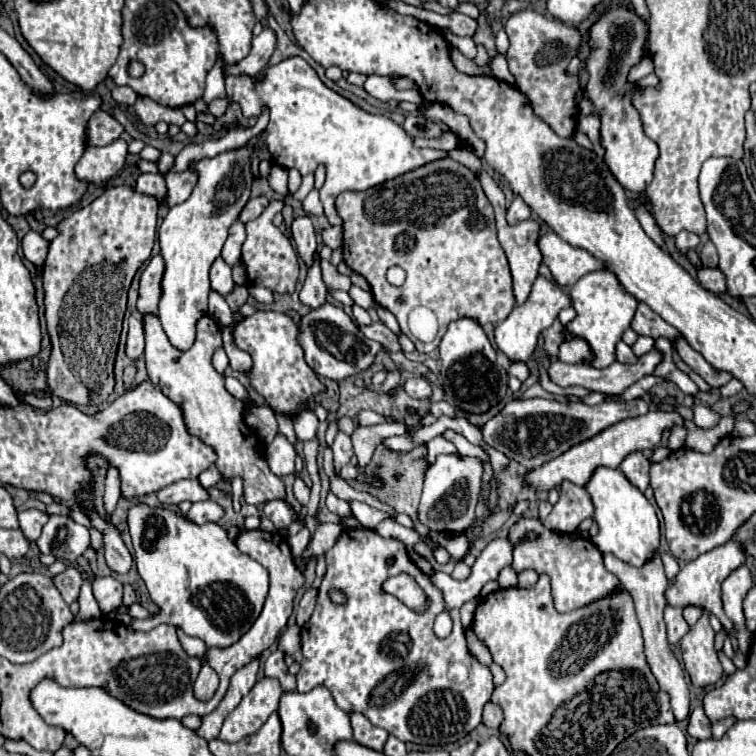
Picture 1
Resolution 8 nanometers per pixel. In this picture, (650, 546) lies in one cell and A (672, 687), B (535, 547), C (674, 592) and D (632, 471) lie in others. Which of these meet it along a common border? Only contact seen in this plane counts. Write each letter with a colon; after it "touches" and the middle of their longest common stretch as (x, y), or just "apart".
A: touches (628, 562)
B: touches (596, 547)
C: apart
D: touches (629, 480)

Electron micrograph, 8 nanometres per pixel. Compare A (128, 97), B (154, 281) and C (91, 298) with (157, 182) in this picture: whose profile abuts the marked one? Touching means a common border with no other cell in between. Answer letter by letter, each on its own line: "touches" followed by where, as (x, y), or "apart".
A: apart
B: apart
C: touches (149, 195)

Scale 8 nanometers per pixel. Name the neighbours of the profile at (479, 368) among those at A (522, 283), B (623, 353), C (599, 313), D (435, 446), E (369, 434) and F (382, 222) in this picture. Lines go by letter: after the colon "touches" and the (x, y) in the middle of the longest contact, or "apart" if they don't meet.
A: apart
B: apart
C: apart
D: apart
E: apart
F: touches (456, 320)

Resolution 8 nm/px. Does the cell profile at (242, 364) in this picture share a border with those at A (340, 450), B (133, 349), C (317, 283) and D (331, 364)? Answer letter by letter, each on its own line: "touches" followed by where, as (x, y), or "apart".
A: apart
B: apart
C: apart
D: apart

